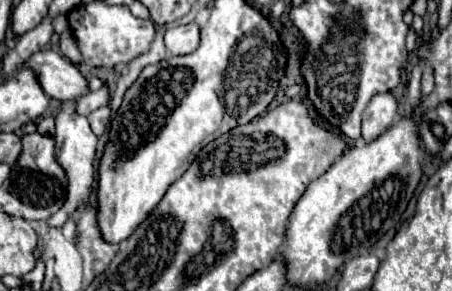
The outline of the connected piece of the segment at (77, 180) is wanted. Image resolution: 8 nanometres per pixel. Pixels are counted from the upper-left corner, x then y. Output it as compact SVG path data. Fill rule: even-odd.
M75 100L71 102L61 102L59 112L55 116L55 156L57 162L65 168L67 178L69 178L69 192L67 192L67 202L65 206L53 214L51 218L45 220L45 226L49 228L61 228L65 224L65 220L69 218L69 214L73 210L77 210L79 202L87 204L89 200L89 192L91 192L91 184L93 184L93 158L95 158L95 148L97 148L97 136L91 132L89 122L85 116L79 116L75 110Z

